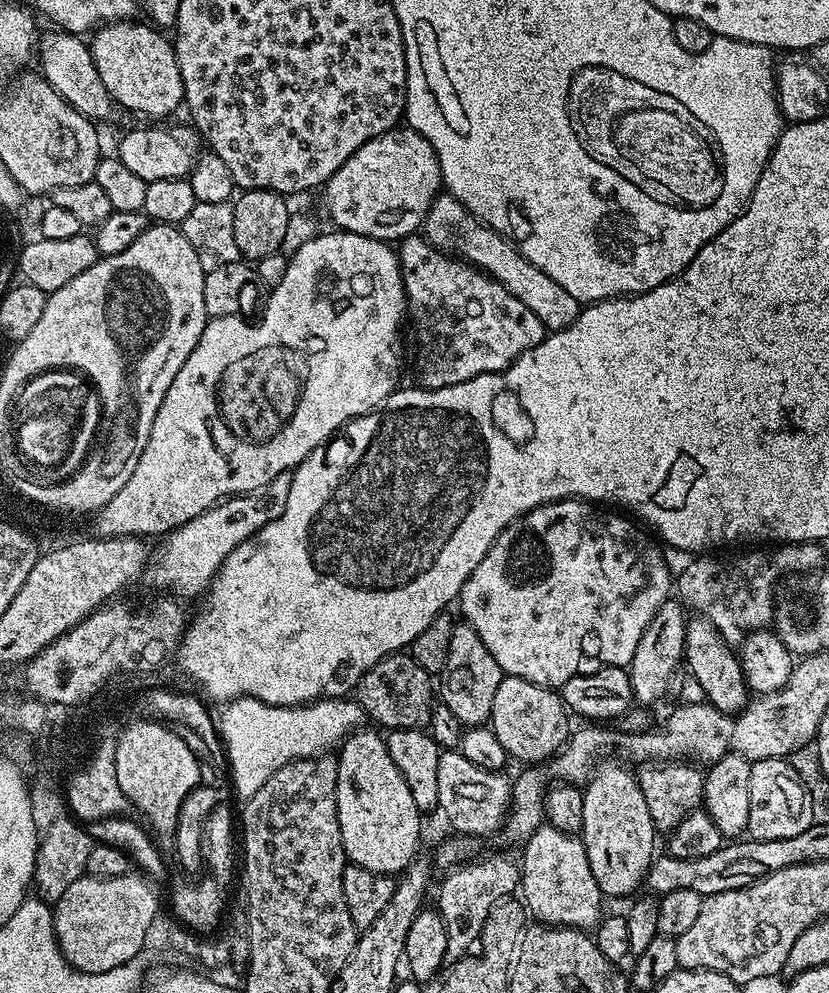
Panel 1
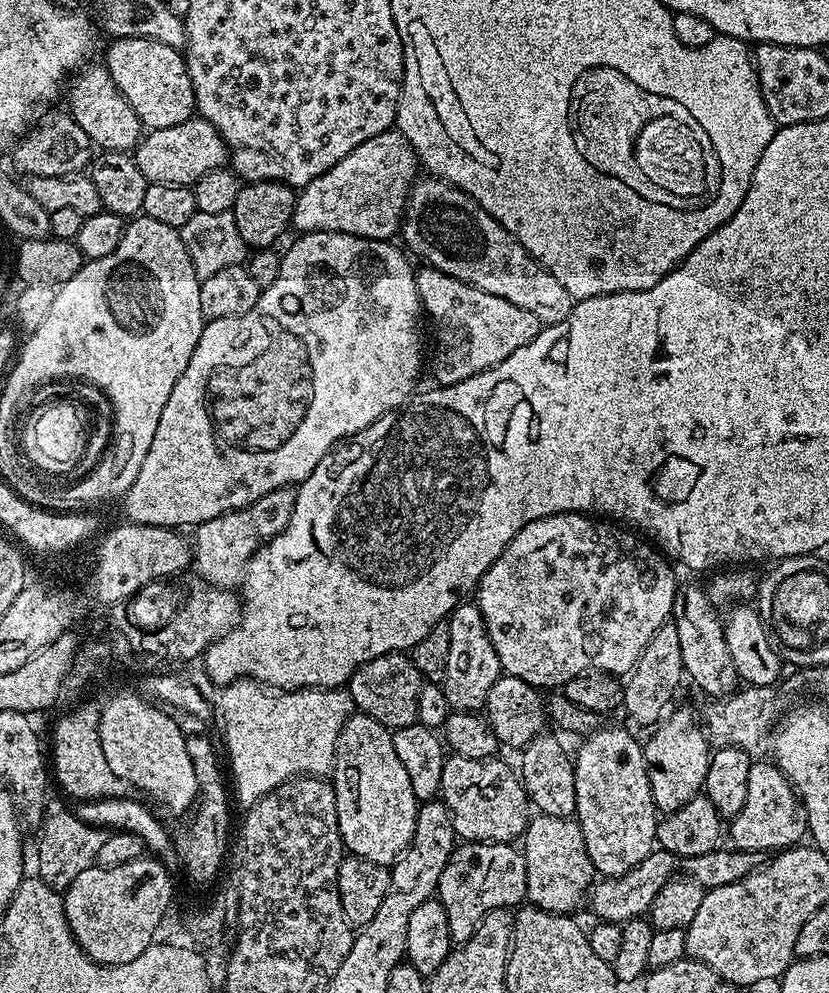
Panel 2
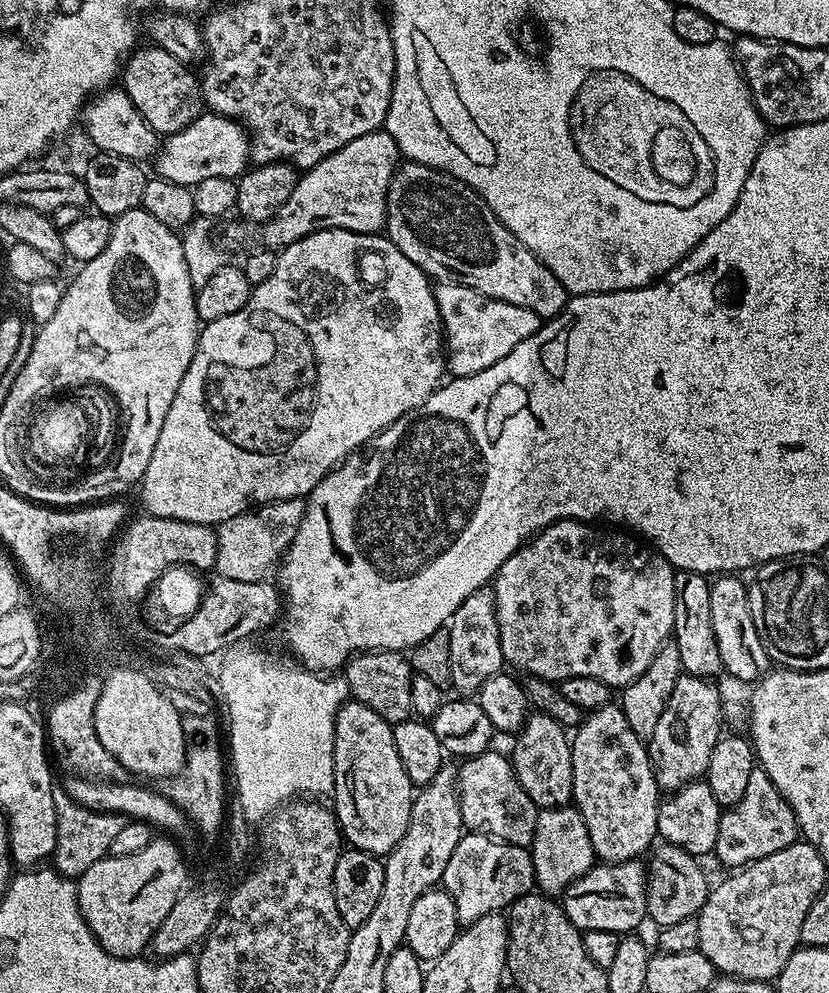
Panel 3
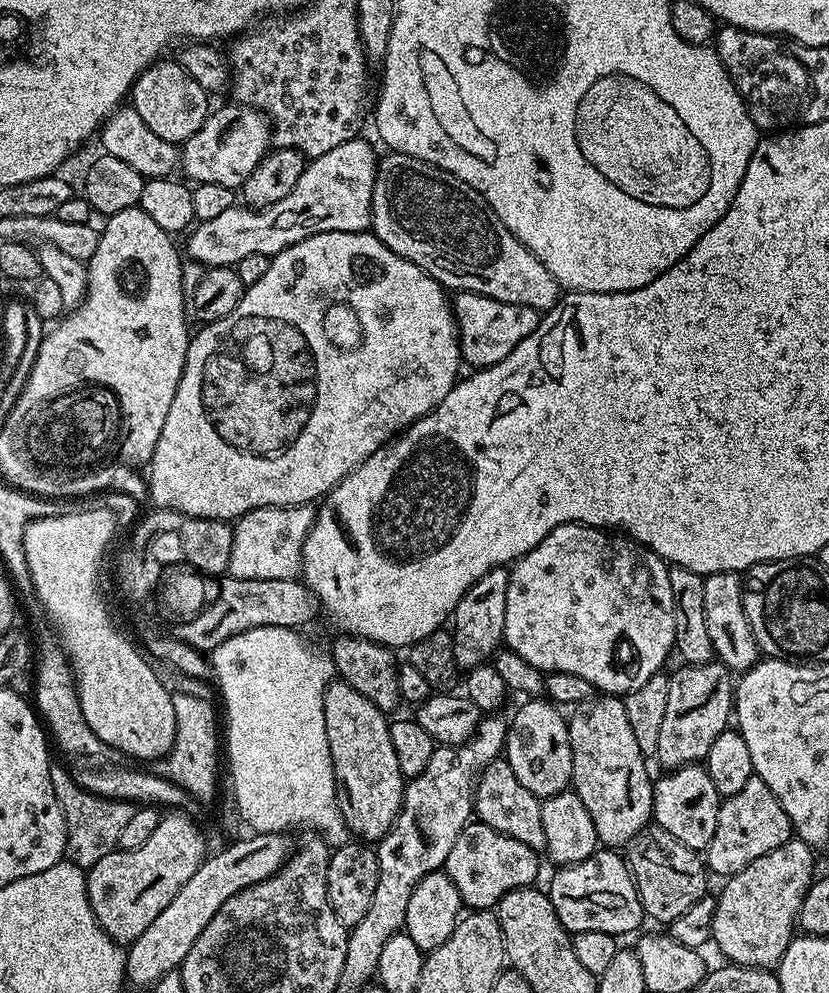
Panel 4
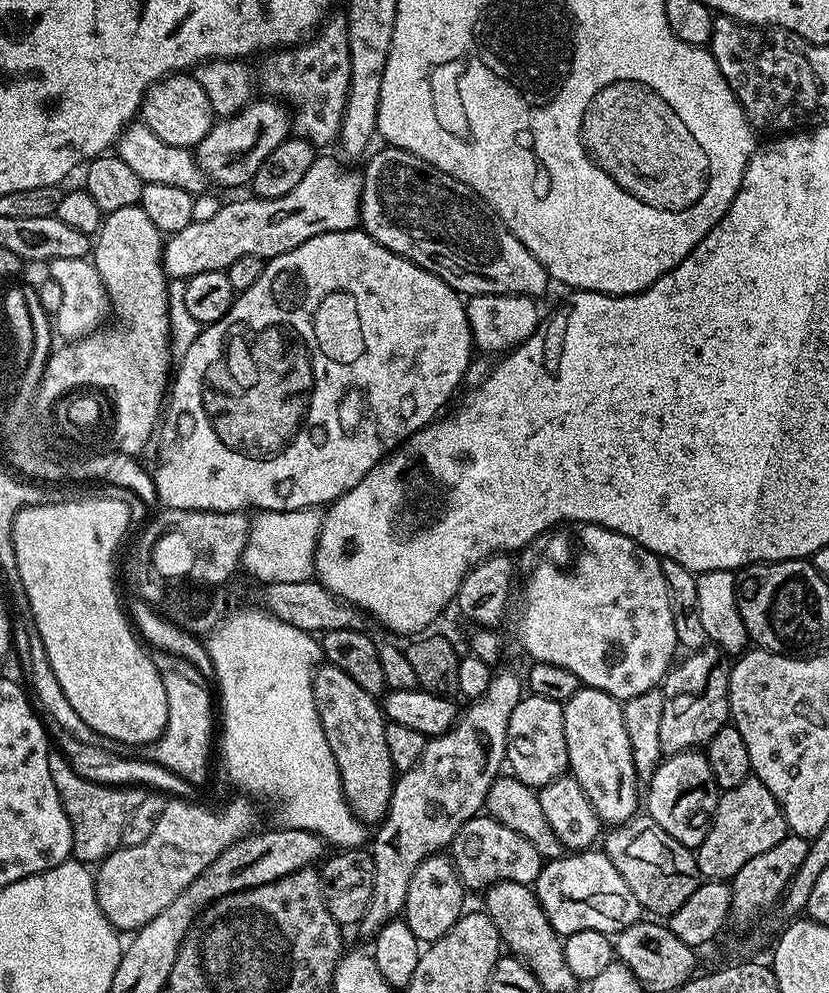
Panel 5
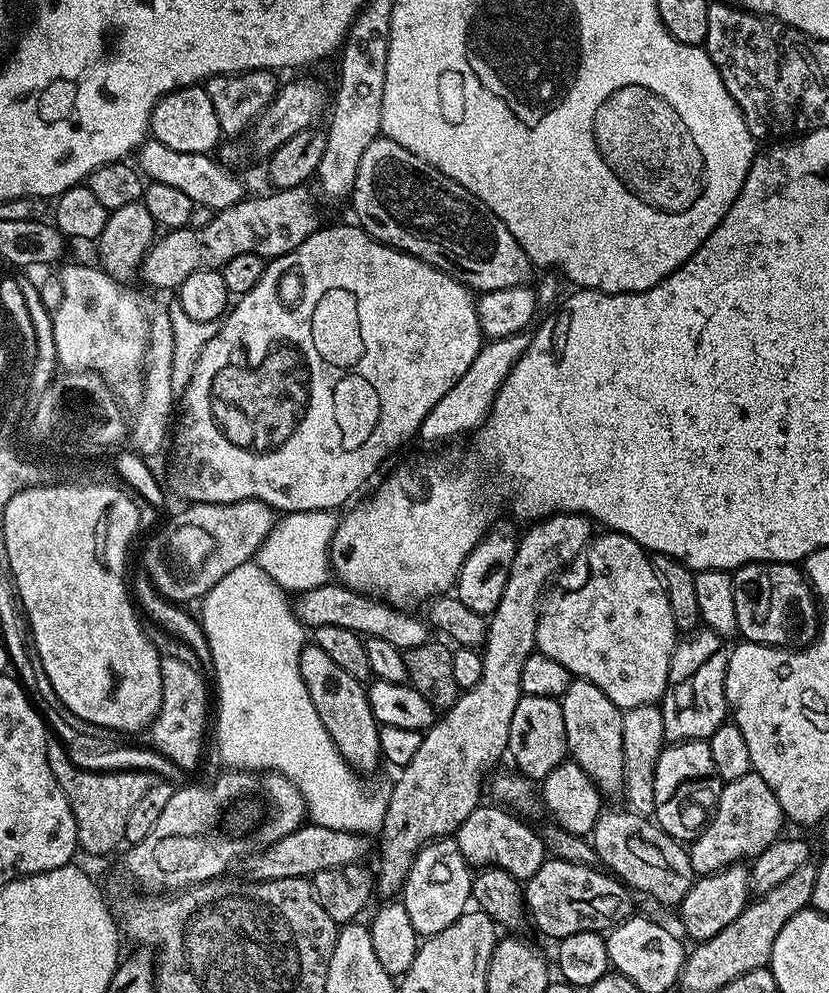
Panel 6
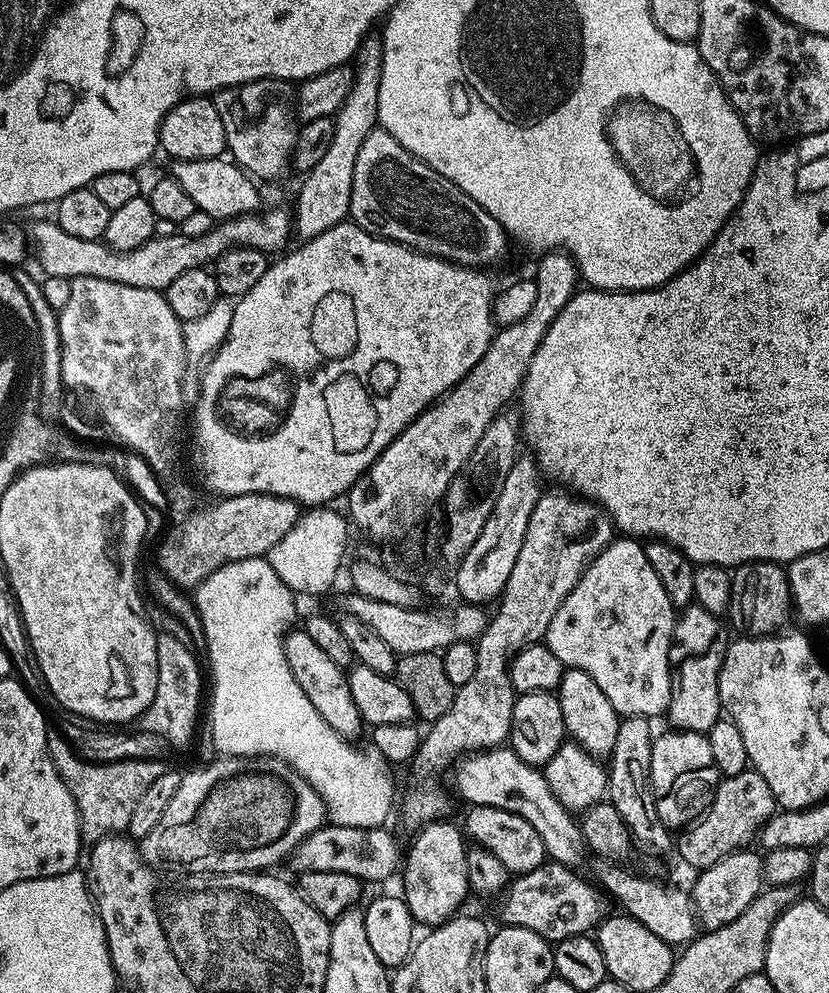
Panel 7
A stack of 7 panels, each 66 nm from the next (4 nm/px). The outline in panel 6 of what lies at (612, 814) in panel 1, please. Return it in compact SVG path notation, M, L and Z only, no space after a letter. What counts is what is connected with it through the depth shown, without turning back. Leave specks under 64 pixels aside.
M573 679L566 694L559 697L562 722L566 722L566 742L571 763L582 766L601 793L619 793L624 787L622 758L622 718L624 712L598 686L589 680Z

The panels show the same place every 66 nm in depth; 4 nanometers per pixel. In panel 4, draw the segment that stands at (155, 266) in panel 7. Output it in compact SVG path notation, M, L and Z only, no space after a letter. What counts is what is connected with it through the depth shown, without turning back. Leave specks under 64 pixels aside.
M364 138L347 140L342 142L342 146L334 146L334 150L326 150L326 154L309 159L304 165L304 173L302 178L298 178L294 190L290 190L290 194L286 194L286 198L282 198L282 202L274 202L274 206L269 208L250 208L247 206L237 206L230 210L224 211L221 215L210 218L209 220L201 220L187 233L188 252L186 248L186 256L189 261L204 265L205 269L209 268L231 268L236 265L242 258L246 258L250 254L266 254L269 258L277 256L282 250L286 250L290 246L294 246L298 242L302 242L306 238L310 238L314 234L322 234L323 232L363 232L372 223L372 191L374 190L374 178L376 177L376 166L378 163L378 152L375 152L370 145L364 141Z

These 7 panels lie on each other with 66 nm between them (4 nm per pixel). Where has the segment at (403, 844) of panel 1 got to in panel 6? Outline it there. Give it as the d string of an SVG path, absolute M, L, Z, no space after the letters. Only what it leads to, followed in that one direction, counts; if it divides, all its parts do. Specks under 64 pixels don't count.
M309 643L300 655L300 673L302 682L306 682L306 690L310 694L310 702L314 702L314 710L318 710L318 718L322 718L322 726L326 726L326 734L334 742L338 754L355 772L372 774L382 764L380 754L380 730L374 714L370 710L368 693L365 685L359 680L350 678L334 658L328 657L316 643Z

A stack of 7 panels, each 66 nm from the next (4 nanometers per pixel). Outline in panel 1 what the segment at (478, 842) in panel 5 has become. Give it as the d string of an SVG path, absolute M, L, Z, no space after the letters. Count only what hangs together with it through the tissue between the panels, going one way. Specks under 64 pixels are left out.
M480 856L461 862L447 873L448 876L440 884L440 897L435 907L438 909L442 922L446 922L446 961L449 965L457 964L460 959L469 955L477 947L490 910L499 900L507 900L519 889L520 866L508 856Z

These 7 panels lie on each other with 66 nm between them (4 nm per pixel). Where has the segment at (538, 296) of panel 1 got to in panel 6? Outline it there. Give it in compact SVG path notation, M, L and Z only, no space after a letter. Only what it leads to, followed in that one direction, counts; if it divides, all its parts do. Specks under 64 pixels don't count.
M378 138L366 146L351 200L355 219L369 236L425 260L477 293L506 290L531 281L534 265L500 219L470 190L398 146L398 142Z

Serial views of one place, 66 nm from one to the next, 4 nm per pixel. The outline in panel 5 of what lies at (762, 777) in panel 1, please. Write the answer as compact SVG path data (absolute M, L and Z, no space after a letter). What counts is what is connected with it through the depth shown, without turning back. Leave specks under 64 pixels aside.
M749 775L738 786L723 789L716 813L712 819L706 838L696 849L696 861L701 877L705 881L731 881L733 876L750 862L750 858L758 858L758 854L778 846L782 838L790 835L790 829L774 794L762 786L757 776Z

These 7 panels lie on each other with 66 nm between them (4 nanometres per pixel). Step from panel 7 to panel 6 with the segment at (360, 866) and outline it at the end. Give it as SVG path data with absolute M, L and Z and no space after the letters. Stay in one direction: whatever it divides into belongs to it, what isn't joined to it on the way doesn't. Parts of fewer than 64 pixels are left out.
M311 822L301 824L294 834L286 834L269 848L255 852L239 861L238 869L245 881L281 880L282 878L310 878L318 874L318 870L330 870L334 866L346 866L367 861L368 851L374 848L373 841L367 836L350 834L342 830L329 830L326 826L318 826Z

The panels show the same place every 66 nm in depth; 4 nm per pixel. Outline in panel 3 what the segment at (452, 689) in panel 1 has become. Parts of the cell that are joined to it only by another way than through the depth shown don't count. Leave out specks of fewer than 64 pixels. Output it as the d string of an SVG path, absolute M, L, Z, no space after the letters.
M485 586L474 590L474 594L470 594L470 598L466 598L466 602L462 602L462 606L458 606L458 610L454 610L451 620L447 625L450 634L450 678L452 679L451 687L457 688L460 694L476 694L479 693L481 686L485 684L491 676L501 675L502 669L505 667L506 661L502 654L502 642L498 634L498 622L496 621L496 600L492 597L491 587Z

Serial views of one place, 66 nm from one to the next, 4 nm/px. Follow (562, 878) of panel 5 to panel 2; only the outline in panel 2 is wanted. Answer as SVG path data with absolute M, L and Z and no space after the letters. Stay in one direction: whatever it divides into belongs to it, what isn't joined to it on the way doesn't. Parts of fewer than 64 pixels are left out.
M717 846L714 851L697 856L675 856L663 850L654 850L634 870L621 876L601 879L590 889L592 912L601 921L623 925L625 920L643 917L651 909L658 890L666 886L679 873L681 877L698 882L705 890L718 886L730 886L730 882L745 880L752 872L761 867L762 856L759 852L740 852L731 846Z

